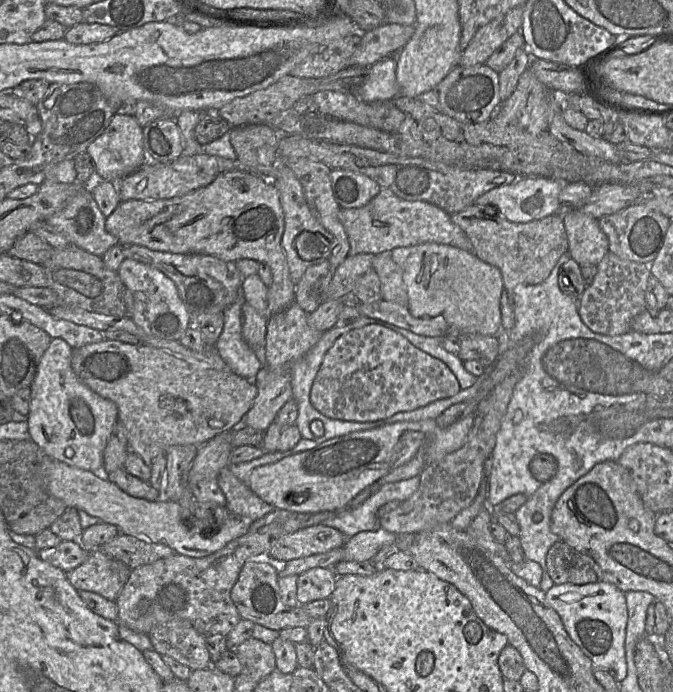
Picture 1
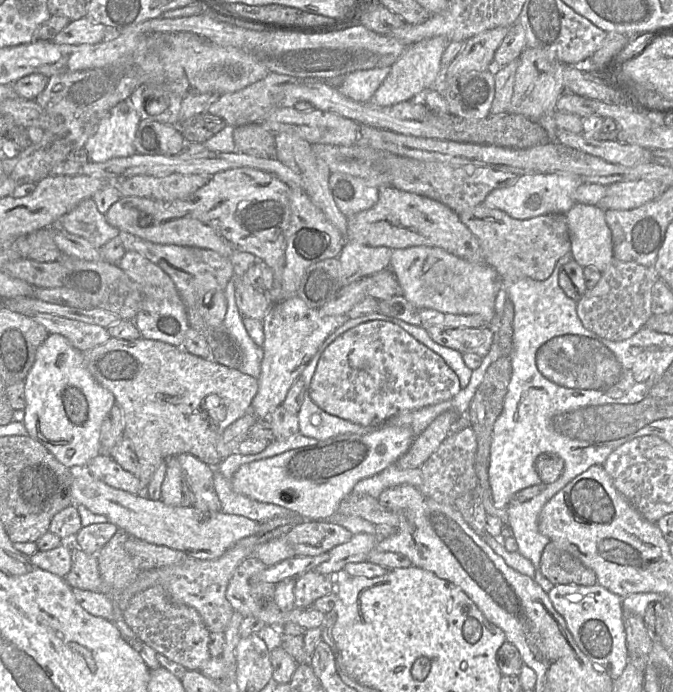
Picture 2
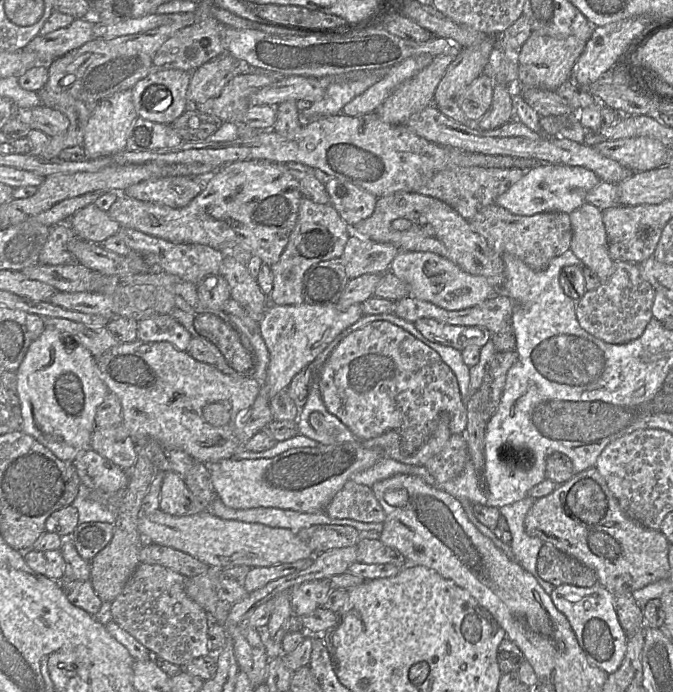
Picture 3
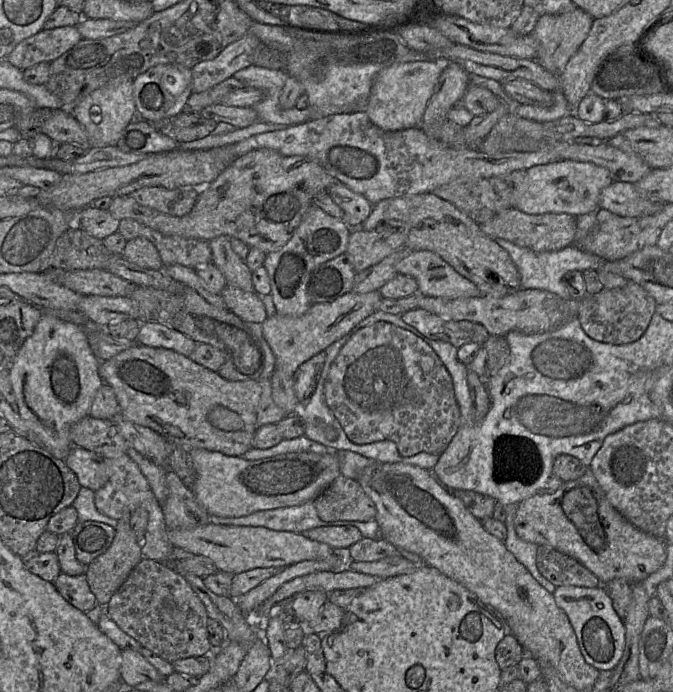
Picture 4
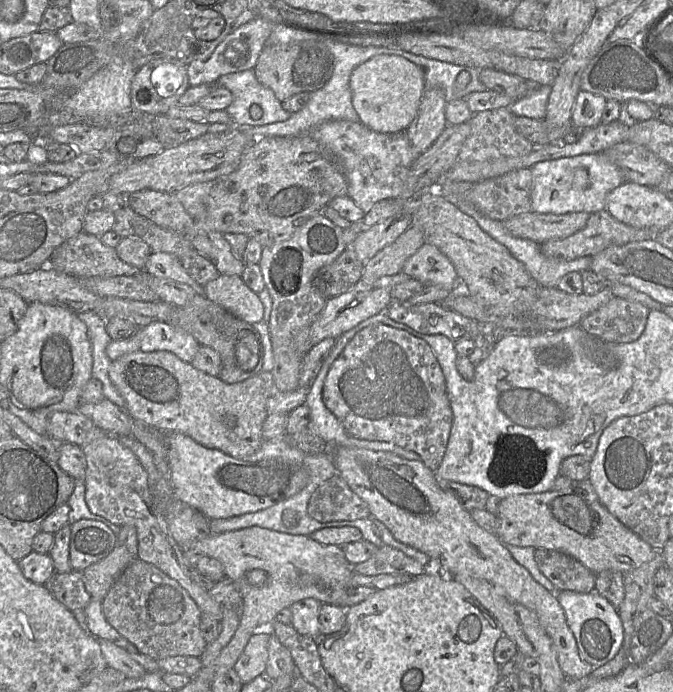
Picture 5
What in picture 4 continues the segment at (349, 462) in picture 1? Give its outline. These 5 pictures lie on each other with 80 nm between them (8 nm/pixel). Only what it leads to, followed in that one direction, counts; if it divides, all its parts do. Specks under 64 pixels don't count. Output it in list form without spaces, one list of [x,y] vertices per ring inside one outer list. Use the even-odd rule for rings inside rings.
[[[192,449],[187,453],[196,472],[196,480],[191,491],[209,515],[219,517],[247,516],[262,510],[298,506],[314,501],[341,474],[339,460],[333,451],[323,454],[292,452],[257,460],[226,456],[205,449]]]

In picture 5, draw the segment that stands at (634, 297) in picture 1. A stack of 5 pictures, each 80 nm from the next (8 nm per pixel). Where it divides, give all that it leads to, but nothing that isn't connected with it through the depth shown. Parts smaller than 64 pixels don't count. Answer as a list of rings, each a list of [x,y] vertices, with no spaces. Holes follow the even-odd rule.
[[[614,296],[579,324],[586,332],[607,343],[631,343],[645,329],[649,312],[650,309],[640,303]]]

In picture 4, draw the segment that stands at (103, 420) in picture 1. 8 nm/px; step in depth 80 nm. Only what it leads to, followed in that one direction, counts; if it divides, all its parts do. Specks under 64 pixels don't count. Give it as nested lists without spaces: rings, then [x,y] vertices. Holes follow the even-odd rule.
[[[42,313],[33,333],[8,364],[18,415],[39,439],[42,447],[57,459],[64,460],[69,454],[73,447],[69,429],[74,423],[89,415],[93,398],[104,383],[99,375],[100,362],[92,352],[83,327]]]

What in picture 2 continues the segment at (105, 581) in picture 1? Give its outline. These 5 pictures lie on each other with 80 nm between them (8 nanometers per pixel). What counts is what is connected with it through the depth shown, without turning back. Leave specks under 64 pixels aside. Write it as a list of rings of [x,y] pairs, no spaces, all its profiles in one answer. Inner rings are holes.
[[[75,545],[71,548],[71,568],[64,580],[72,589],[99,592],[110,597],[110,587],[104,584],[99,573],[97,556],[86,554]]]

